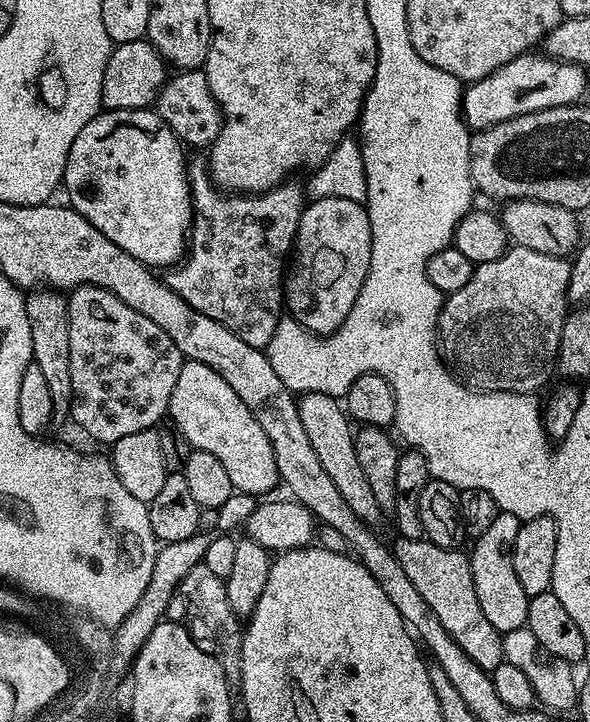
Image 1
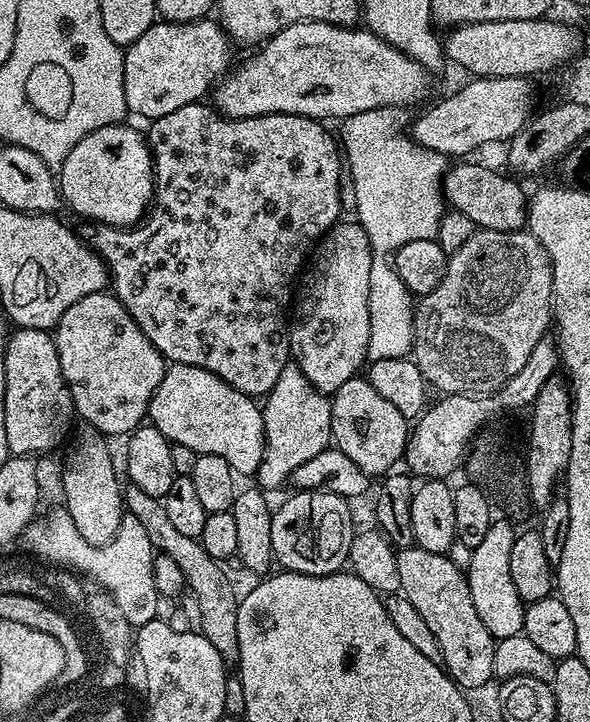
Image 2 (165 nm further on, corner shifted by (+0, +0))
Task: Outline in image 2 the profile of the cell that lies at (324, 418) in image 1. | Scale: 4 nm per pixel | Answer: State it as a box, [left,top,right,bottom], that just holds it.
[398,547,495,688]

